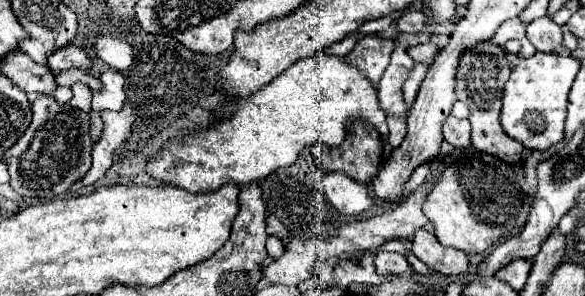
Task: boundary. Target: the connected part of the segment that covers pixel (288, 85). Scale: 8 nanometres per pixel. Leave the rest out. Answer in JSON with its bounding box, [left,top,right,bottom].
[147,53,389,193]

